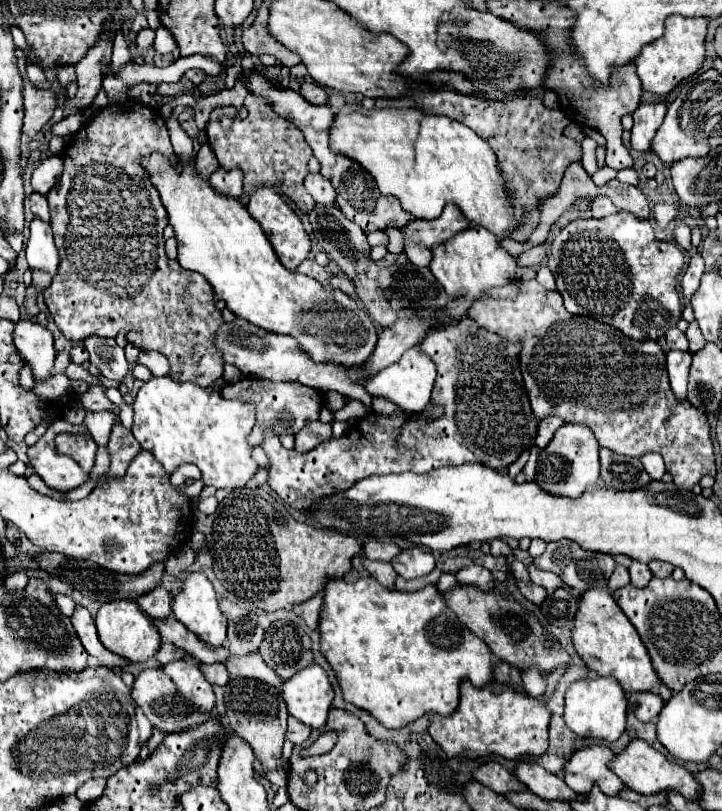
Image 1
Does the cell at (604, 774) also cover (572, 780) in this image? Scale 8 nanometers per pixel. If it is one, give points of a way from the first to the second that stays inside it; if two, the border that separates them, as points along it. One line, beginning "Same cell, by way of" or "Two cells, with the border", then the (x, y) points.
Same cell, by way of (588, 772)

